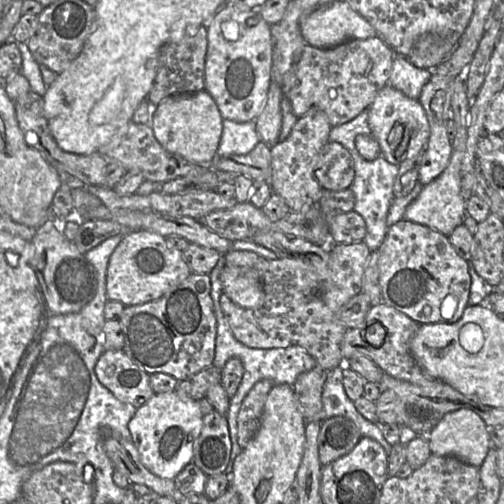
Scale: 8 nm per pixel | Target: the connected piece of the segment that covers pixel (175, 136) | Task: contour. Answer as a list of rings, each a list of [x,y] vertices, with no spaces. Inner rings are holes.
[[[203,89],[164,99],[153,113],[151,126],[156,139],[170,153],[194,163],[211,165],[221,140],[223,118],[215,100]]]

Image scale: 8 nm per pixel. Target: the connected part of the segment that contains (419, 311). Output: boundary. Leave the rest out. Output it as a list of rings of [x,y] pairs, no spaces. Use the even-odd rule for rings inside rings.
[[[402,219],[388,227],[385,238],[379,249],[379,284],[382,302],[394,307],[398,311],[420,324],[437,322],[456,322],[468,306],[471,278],[468,263],[455,251],[447,236],[428,226]],[[452,296],[456,299],[456,308],[450,320],[444,320],[442,306],[444,300]]]

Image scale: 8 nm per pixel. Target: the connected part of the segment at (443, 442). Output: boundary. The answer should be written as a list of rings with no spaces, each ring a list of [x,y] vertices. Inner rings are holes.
[[[462,408],[449,412],[427,434],[431,453],[437,456],[453,456],[461,461],[480,467],[491,447],[488,426],[471,409]]]

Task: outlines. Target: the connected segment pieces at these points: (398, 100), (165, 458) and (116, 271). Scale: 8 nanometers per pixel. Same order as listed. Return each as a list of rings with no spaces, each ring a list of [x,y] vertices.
[[[389,85],[379,91],[369,106],[368,123],[371,134],[380,145],[381,156],[397,166],[421,154],[430,134],[427,115],[418,99],[407,97]]]
[[[171,391],[171,392],[163,392],[163,393],[155,393],[146,403],[144,403],[142,406],[137,408],[134,416],[131,418],[131,420],[128,423],[128,428],[132,437],[132,442],[135,445],[135,447],[138,450],[140,461],[141,463],[153,474],[166,479],[174,479],[177,474],[190,462],[192,462],[193,459],[193,448],[194,448],[194,442],[199,437],[202,427],[203,427],[203,417],[199,406],[199,400],[194,400],[186,395],[179,395],[177,391]]]
[[[148,230],[130,231],[123,235],[110,256],[106,273],[107,298],[124,306],[144,304],[161,298],[191,273],[183,252],[170,246],[165,237]]]

